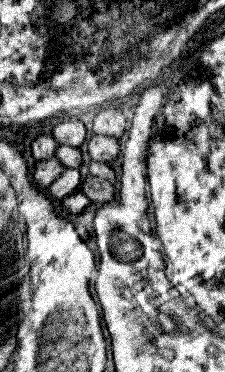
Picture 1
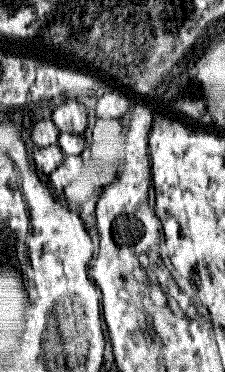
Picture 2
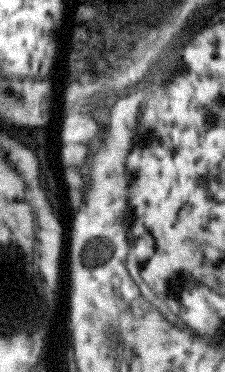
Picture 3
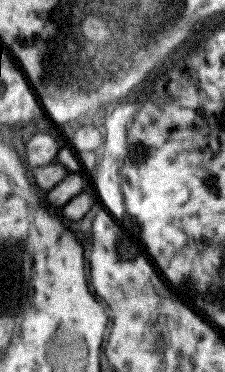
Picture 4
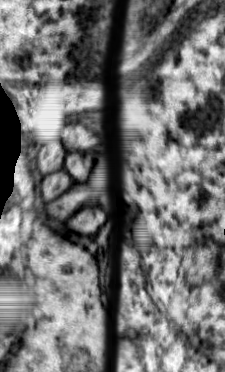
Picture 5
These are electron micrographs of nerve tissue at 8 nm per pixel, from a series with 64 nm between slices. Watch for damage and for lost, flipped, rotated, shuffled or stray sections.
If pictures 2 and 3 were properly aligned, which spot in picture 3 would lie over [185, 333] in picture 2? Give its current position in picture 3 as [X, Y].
[158, 344]

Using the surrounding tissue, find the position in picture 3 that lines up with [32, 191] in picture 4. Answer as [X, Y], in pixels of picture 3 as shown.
[37, 195]

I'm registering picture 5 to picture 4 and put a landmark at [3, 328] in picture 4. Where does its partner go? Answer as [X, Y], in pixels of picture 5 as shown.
[10, 336]

